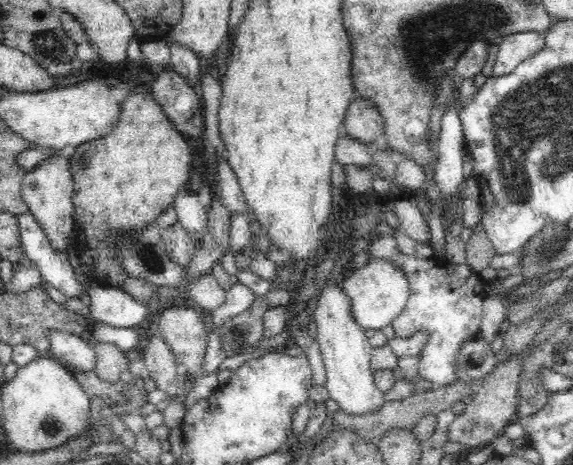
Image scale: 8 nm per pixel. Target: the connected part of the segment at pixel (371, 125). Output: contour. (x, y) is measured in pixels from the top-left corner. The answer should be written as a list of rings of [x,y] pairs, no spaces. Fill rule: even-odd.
[[[357,97],[347,108],[344,118],[344,135],[362,143],[381,140],[384,118],[373,101]]]

